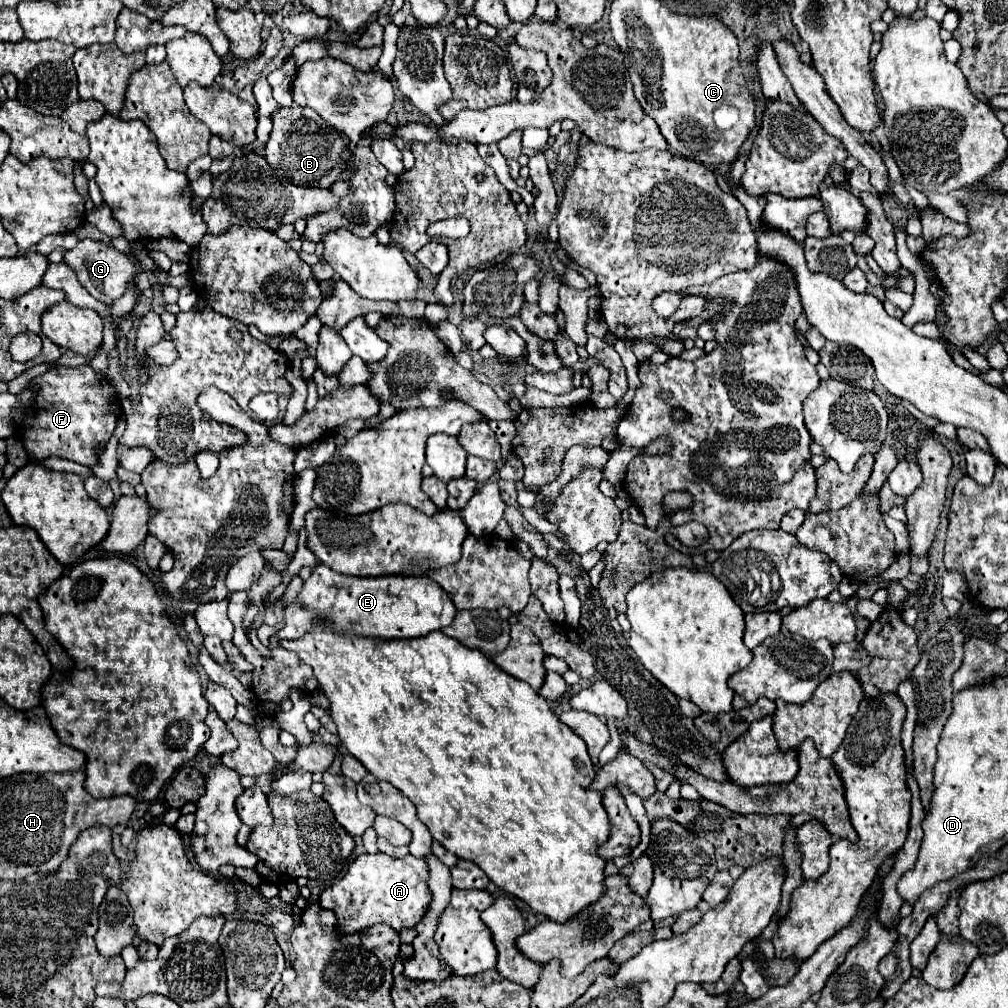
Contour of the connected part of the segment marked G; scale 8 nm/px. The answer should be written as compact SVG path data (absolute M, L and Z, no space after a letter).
M81 239L73 249L69 249L65 253L65 263L75 271L77 279L81 281L81 285L101 303L111 305L115 299L123 297L123 293L127 291L129 281L135 277L137 267L135 263L129 259L129 255L117 251L115 247L103 243L103 241L93 241L93 239Z

